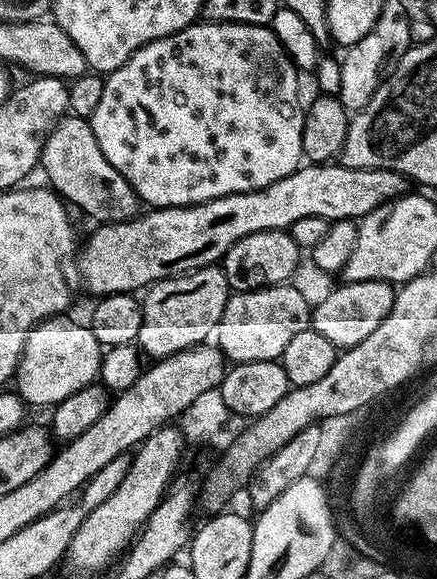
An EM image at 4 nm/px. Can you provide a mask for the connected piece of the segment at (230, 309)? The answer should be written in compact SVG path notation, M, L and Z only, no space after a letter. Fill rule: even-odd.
M291 283L260 290L237 291L227 300L214 338L231 363L273 362L281 359L284 348L297 333L309 329L312 308Z

